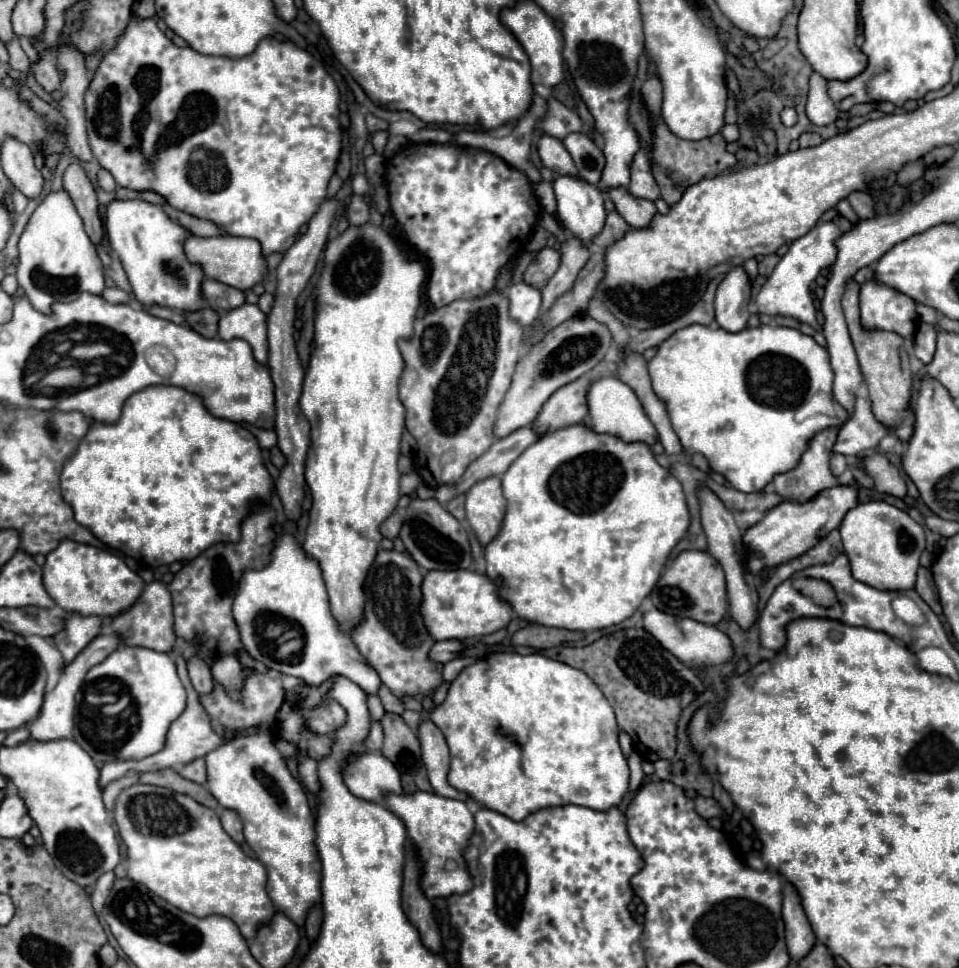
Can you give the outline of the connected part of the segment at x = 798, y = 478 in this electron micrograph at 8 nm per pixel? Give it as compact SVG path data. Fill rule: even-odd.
M825 428L823 432L819 432L811 440L799 466L785 474L775 476L773 488L781 498L793 500L793 502L807 502L817 492L839 484L829 470L829 458L833 454L831 450L837 438L837 430L839 428ZM789 478L795 478L795 484L789 484L787 482Z

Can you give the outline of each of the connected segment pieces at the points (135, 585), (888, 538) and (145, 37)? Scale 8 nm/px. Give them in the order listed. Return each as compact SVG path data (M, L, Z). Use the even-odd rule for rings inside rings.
M63 540L55 550L47 554L47 560L43 564L43 586L47 594L51 594L55 604L67 614L71 612L83 616L113 618L135 604L135 600L143 592L145 582L115 554L75 540Z
M865 502L857 504L853 510L847 512L847 516L841 522L841 538L845 546L845 554L851 562L853 576L877 590L911 590L915 586L917 568L919 568L919 556L925 550L925 532L923 526L917 524L907 512L887 504L887 502Z
M135 2L135 6L133 6L133 18L129 20L129 24L127 24L127 30L117 38L117 44L101 58L101 62L99 62L99 68L97 68L97 72L95 72L95 76L93 76L93 82L89 84L89 88L87 88L87 92L85 92L85 106L87 106L87 132L89 132L89 144L91 144L91 150L93 150L93 154L95 154L95 158L97 158L97 162L103 166L103 168L107 168L111 174L113 174L113 178L115 178L115 182L119 184L119 186L123 186L123 188L131 188L131 190L153 190L153 192L157 192L157 194L161 194L165 200L167 200L167 204L171 204L173 208L177 208L177 210L181 210L181 212L187 212L187 214L191 214L191 216L197 216L197 218L205 218L205 220L213 220L217 226L221 226L221 228L225 228L231 236L247 236L247 238L255 238L255 240L259 240L261 242L261 246L263 246L263 254L265 256L269 256L269 254L273 254L273 252L287 252L291 246L293 246L293 242L295 242L295 236L297 236L297 232L299 232L299 228L305 224L305 222L309 222L311 220L311 214L315 214L315 210L319 208L319 204L323 204L323 200L325 200L325 194L327 194L327 184L329 184L329 178L335 174L335 164L337 164L337 158L339 158L339 152L341 152L341 126L339 126L339 88L337 88L337 84L333 82L333 78L327 74L327 70L323 68L323 64L321 62L317 62L309 52L305 52L305 50L301 50L301 48L297 48L293 42L279 42L279 40L275 40L273 36L269 36L269 38L263 38L261 42L259 42L259 46L257 46L257 50L253 52L253 54L249 54L249 56L243 56L243 58L225 58L225 56L205 56L205 54L199 54L199 52L195 52L193 48L179 48L179 46L175 46L161 30L159 30L159 26L157 26L157 22L153 20L153 18L139 18L139 16L135 16L135 8L137 8L137 4L139 2ZM193 152L199 152L199 156L197 158L193 158Z

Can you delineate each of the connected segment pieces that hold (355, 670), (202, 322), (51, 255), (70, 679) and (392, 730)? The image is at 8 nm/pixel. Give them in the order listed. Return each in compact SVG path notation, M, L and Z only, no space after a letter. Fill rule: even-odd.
M281 536L275 542L271 562L261 570L247 570L241 578L235 602L233 602L233 616L241 630L241 642L245 650L259 662L267 664L269 668L277 668L282 674L291 675L306 684L321 684L335 674L343 674L355 684L359 684L367 694L377 694L381 686L381 678L377 670L367 664L367 660L359 654L353 640L339 630L331 610L329 598L325 590L325 582L321 578L321 568L315 560L311 560L301 544L293 536ZM259 614L279 614L285 620L293 620L303 628L305 646L301 661L290 664L265 656L259 646L259 638L255 634L255 618Z
M203 308L197 312L185 314L189 328L199 332L205 338L213 338L217 334L217 324L219 324L219 314L211 308Z
M65 190L49 194L33 212L21 240L19 240L19 264L17 280L25 290L31 306L43 314L51 314L51 304L71 302L81 292L101 294L105 288L103 264L97 256L95 246L83 230L71 198Z
M101 634L101 636L97 636L95 640L91 640L89 646L87 646L83 652L79 652L77 658L75 658L69 666L65 666L65 670L63 670L63 674L61 674L57 686L45 696L45 702L43 702L43 708L41 708L39 718L37 718L33 724L29 724L29 732L31 732L31 736L33 736L37 742L53 742L53 740L63 740L63 738L73 740L75 694L77 694L77 690L79 690L79 686L81 686L81 682L83 682L87 670L89 670L91 666L103 662L103 658L107 658L107 654L111 654L115 648L119 648L117 636L113 636L113 634Z
M385 714L381 724L385 730L383 756L389 758L401 774L415 774L423 766L417 734L397 714Z

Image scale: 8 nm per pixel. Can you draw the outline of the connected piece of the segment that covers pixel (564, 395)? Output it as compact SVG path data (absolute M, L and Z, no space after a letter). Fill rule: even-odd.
M581 376L575 382L561 386L543 406L535 428L539 434L557 430L561 426L579 424L587 418L587 390L591 386L591 376Z

